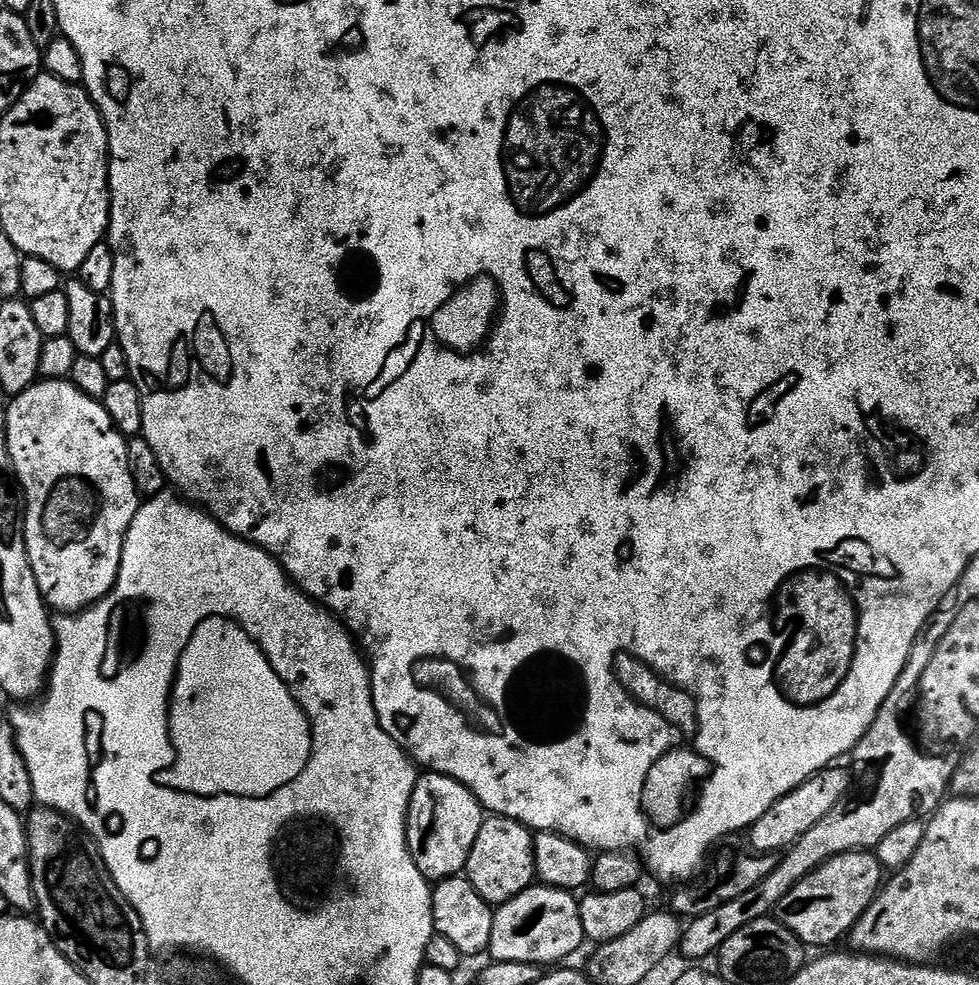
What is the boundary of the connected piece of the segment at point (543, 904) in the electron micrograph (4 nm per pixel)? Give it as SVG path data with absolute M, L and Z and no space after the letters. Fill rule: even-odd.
M533 886L518 894L510 902L499 905L494 912L494 928L490 934L488 952L492 960L506 962L522 962L523 964L538 964L541 966L556 966L559 960L572 956L580 947L585 947L586 941L582 930L580 917L580 902L573 893L561 888Z

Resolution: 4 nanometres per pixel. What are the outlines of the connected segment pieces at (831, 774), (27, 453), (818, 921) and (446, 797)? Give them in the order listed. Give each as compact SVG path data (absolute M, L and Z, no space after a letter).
M840 767L823 768L821 772L815 772L806 782L802 782L802 786L778 798L778 802L774 802L774 806L770 806L770 810L766 810L766 814L762 814L762 818L758 818L758 822L754 822L746 830L748 844L752 847L749 849L756 854L783 853L798 843L813 826L818 826L818 822L822 822L826 814L834 811L838 802L842 802L842 798L854 787L853 773Z
M68 378L63 380L41 379L39 382L31 384L26 390L22 390L17 396L11 397L7 403L8 413L4 416L2 435L8 443L7 463L12 464L12 472L16 475L17 480L15 483L18 488L18 483L20 483L20 488L24 491L24 500L22 496L22 539L24 552L28 556L28 565L45 605L49 609L57 608L57 613L60 614L75 614L102 599L114 586L120 569L120 547L124 544L124 533L127 532L134 514L142 503L141 497L136 497L138 485L132 476L132 471L128 469L126 438L113 426L110 414L106 414L103 403L97 397L82 394L82 390L78 390Z
M871 851L838 854L802 878L802 882L798 882L798 886L794 886L782 902L778 902L774 919L786 926L786 930L794 933L809 949L831 949L839 945L836 943L843 936L845 939L860 921L862 914L876 899L885 876L885 869L880 867L878 858Z
M425 771L417 775L408 803L408 849L414 866L430 882L461 875L468 867L470 846L474 846L474 838L478 838L485 819L486 809L462 782L440 772Z

